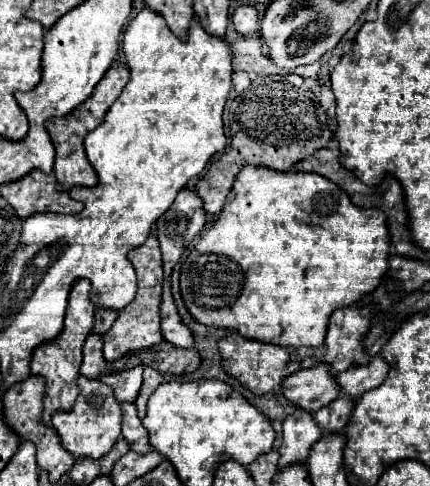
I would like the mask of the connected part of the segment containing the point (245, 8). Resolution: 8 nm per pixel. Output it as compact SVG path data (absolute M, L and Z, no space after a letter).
M244 3L240 5L234 13L232 13L232 23L236 27L236 31L240 35L250 35L254 31L258 31L258 25L260 25L260 15L256 11L254 5L250 3Z

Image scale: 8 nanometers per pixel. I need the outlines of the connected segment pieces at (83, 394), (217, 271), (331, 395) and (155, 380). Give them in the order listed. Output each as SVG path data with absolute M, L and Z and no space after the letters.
M78 377L78 387L80 395L76 399L76 405L68 413L54 413L52 415L52 427L60 435L62 447L74 455L74 459L86 457L86 459L100 459L104 457L114 443L120 439L120 423L122 423L122 409L120 403L116 401L112 389L108 385L88 379L88 377Z
M246 165L238 173L216 223L198 241L194 241L194 245L190 247L190 253L184 257L182 269L180 269L180 293L182 293L182 301L188 309L188 313L192 315L192 319L202 325L232 329L232 331L240 333L242 337L260 341L260 343L272 343L272 345L282 345L282 347L302 347L302 345L320 347L326 337L326 327L328 327L330 315L336 309L355 304L360 297L364 297L376 289L376 285L380 283L380 279L384 275L384 269L388 269L388 261L386 261L388 251L390 251L390 233L386 227L386 217L380 209L356 207L350 201L350 197L338 189L338 185L334 185L332 181L328 181L326 177L320 177L316 173L314 175L300 173L300 171L276 173L276 171L270 171L264 167L248 167Z
M316 365L314 369L302 369L286 377L282 383L282 397L298 409L316 413L340 397L340 387L336 387L334 377L324 365Z
M144 367L144 383L142 383L142 389L138 393L138 399L136 399L136 407L138 407L138 415L140 419L146 415L146 401L148 397L152 395L152 391L164 381L164 377L152 369L152 367Z

